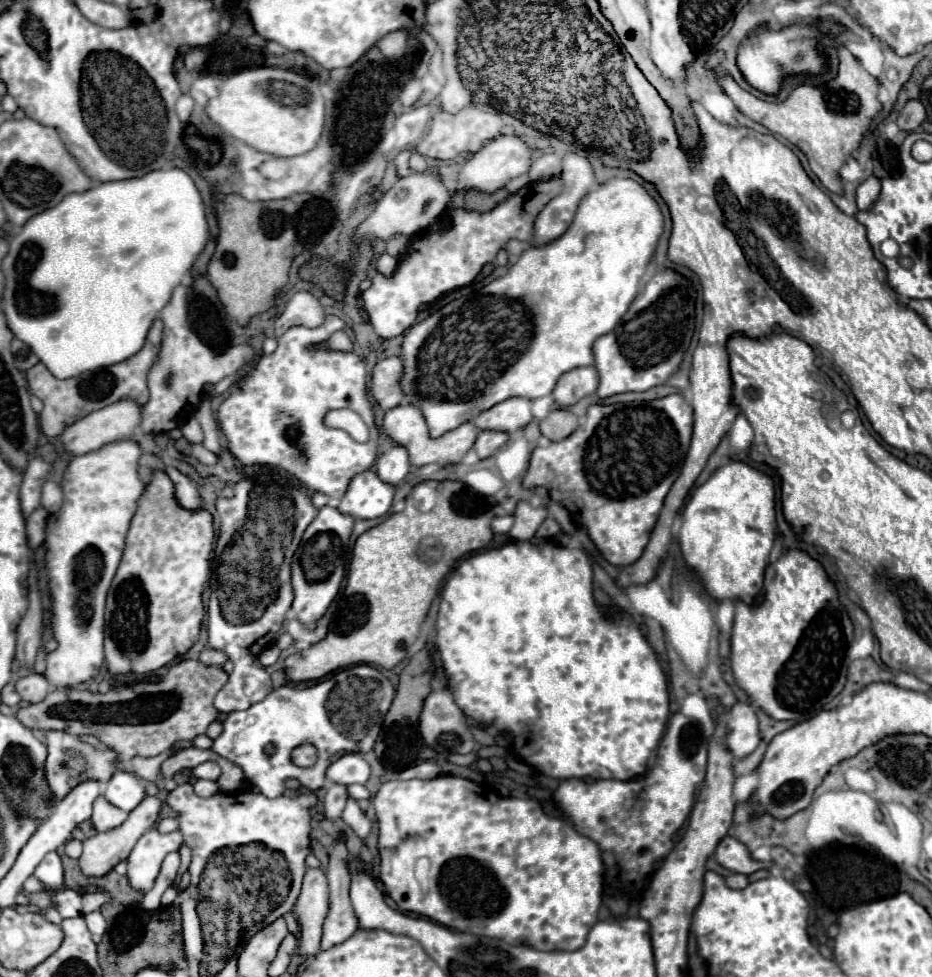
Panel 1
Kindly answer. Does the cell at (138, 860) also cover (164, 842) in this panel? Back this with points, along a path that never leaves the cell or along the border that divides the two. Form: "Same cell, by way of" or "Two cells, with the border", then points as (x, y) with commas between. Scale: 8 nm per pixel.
Same cell, by way of (149, 852)

